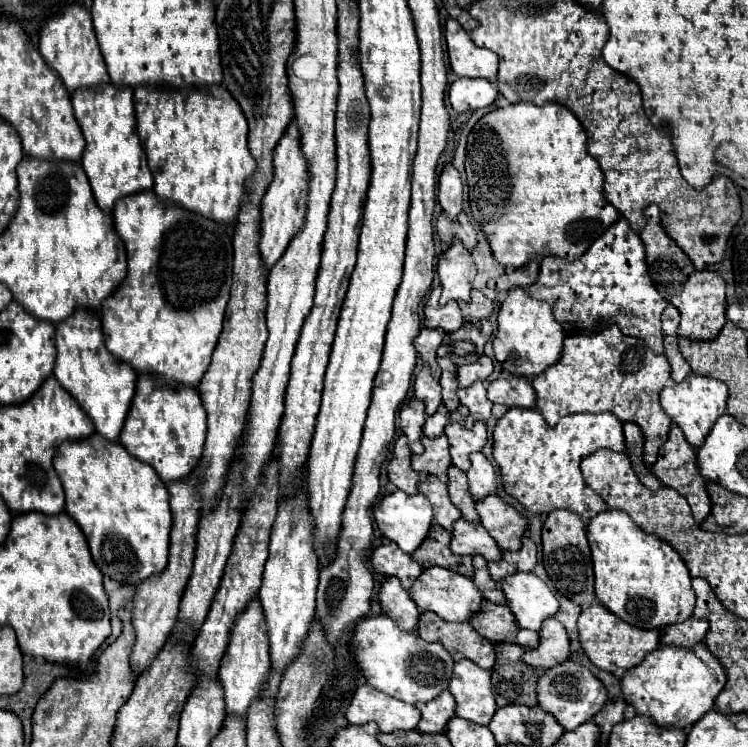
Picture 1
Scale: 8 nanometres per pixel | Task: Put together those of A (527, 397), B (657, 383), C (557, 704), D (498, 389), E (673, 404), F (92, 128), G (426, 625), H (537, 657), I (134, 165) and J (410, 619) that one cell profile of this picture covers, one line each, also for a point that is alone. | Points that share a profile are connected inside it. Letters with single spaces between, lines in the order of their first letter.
A D
B
C
E
F I
G
H
J

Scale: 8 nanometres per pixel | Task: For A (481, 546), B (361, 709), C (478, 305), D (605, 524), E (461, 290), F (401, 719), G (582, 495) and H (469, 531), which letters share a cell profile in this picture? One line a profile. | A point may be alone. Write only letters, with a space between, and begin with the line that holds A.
A H
B F
C
D
E
G

